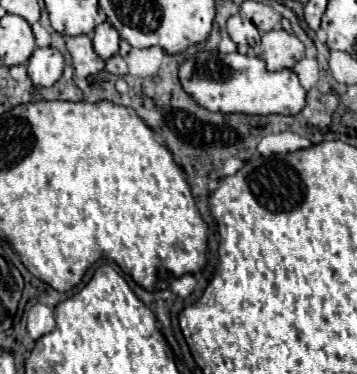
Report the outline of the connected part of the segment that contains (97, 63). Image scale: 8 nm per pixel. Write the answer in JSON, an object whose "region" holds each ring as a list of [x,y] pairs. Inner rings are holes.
{"region":[[[72,36],[66,40],[66,46],[72,56],[72,66],[78,78],[100,74],[104,70],[106,62],[94,52],[92,40],[88,36]]]}

